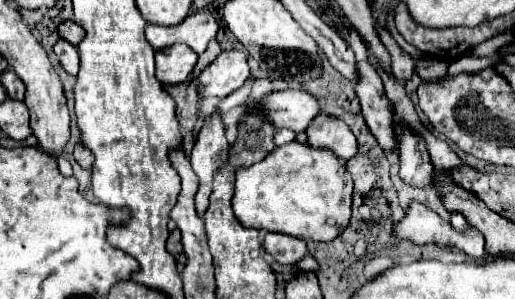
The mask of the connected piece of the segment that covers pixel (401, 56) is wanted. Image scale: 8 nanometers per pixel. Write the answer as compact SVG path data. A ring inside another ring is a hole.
M376 22L376 32L378 32L382 44L386 46L386 50L388 50L388 54L390 54L390 58L392 58L392 64L390 64L392 74L394 74L400 82L410 80L412 74L414 74L414 60L412 60L412 56L410 56L408 52L404 52L404 50L396 44L396 40L390 36L390 32L388 32L386 28L382 28L378 22Z

